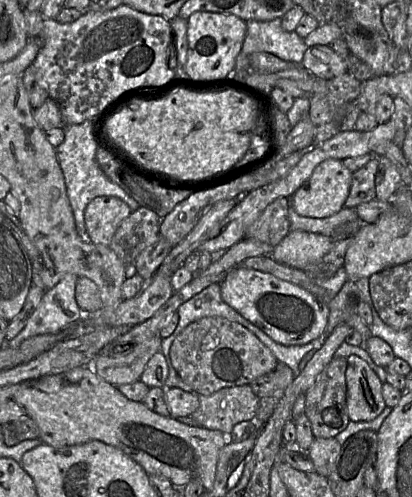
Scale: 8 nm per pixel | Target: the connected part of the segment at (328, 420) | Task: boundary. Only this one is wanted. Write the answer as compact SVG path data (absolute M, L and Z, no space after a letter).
M333 357L305 393L305 415L315 438L335 438L350 422L346 407L346 368L347 358Z

